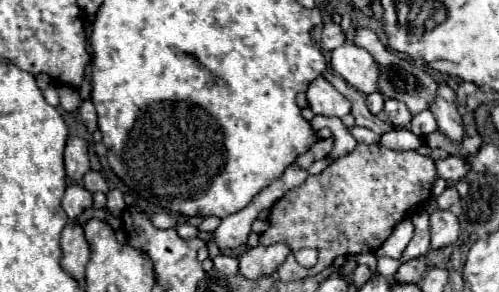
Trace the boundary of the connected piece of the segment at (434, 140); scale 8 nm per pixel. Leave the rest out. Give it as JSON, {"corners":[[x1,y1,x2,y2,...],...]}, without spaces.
{"corners":[[438,131,430,133,430,135,426,137,426,143,428,143,432,149,436,149,436,147,444,149,444,151,448,151,450,155,458,155,458,153,460,153,460,147,454,145,452,141,448,141,448,137,444,137,444,135,438,133]]}

